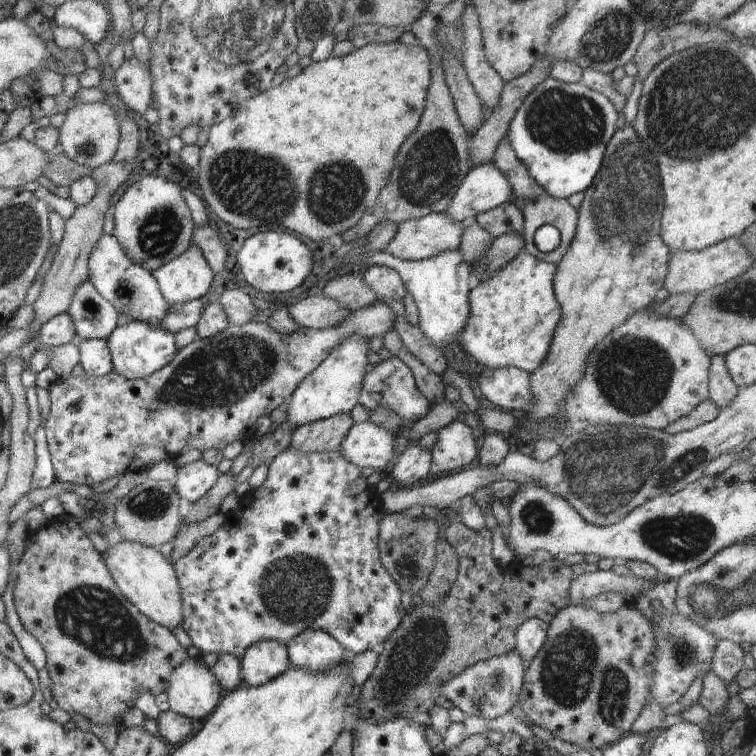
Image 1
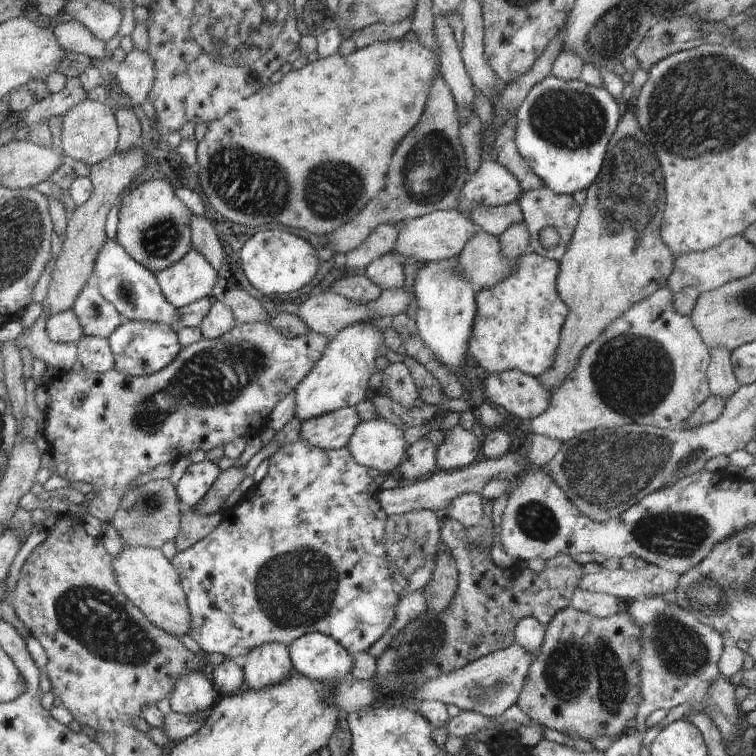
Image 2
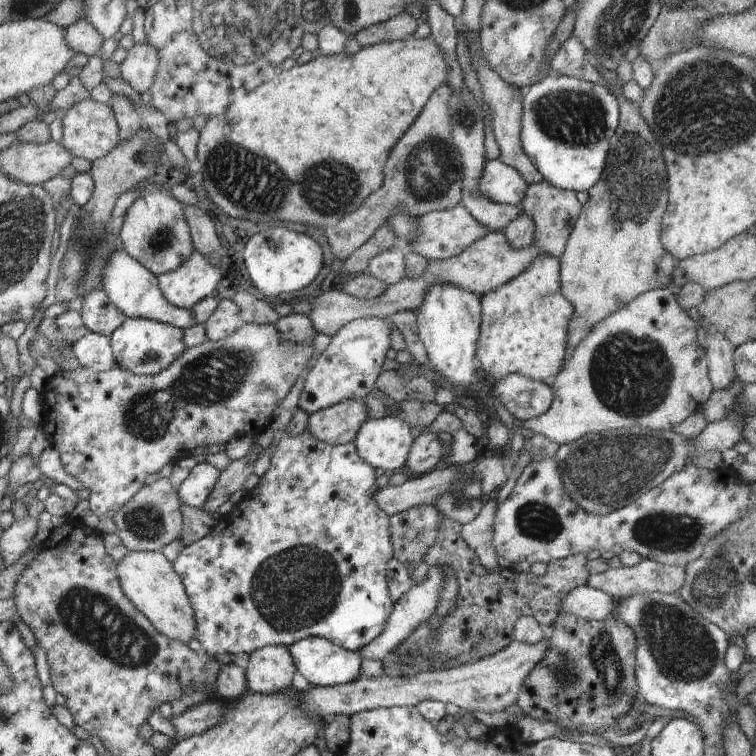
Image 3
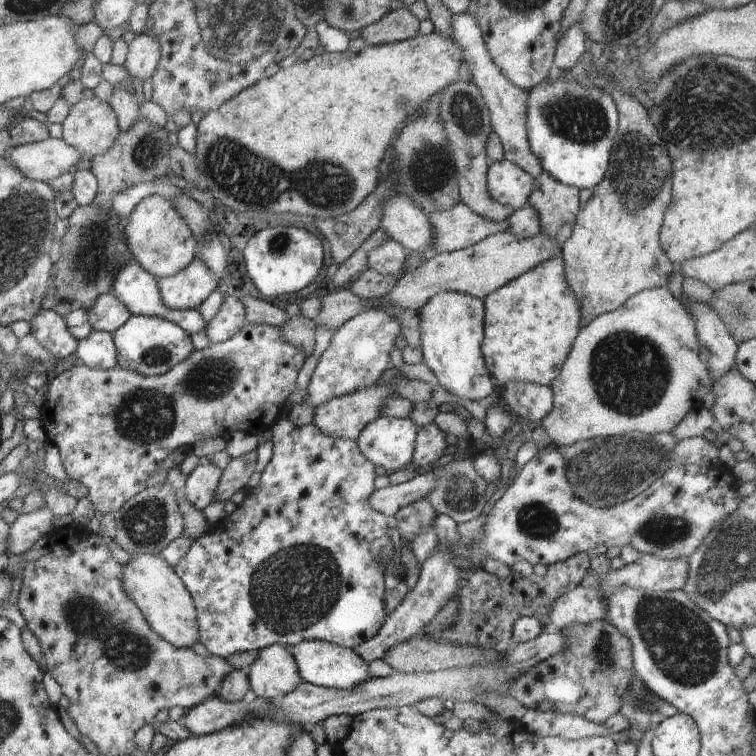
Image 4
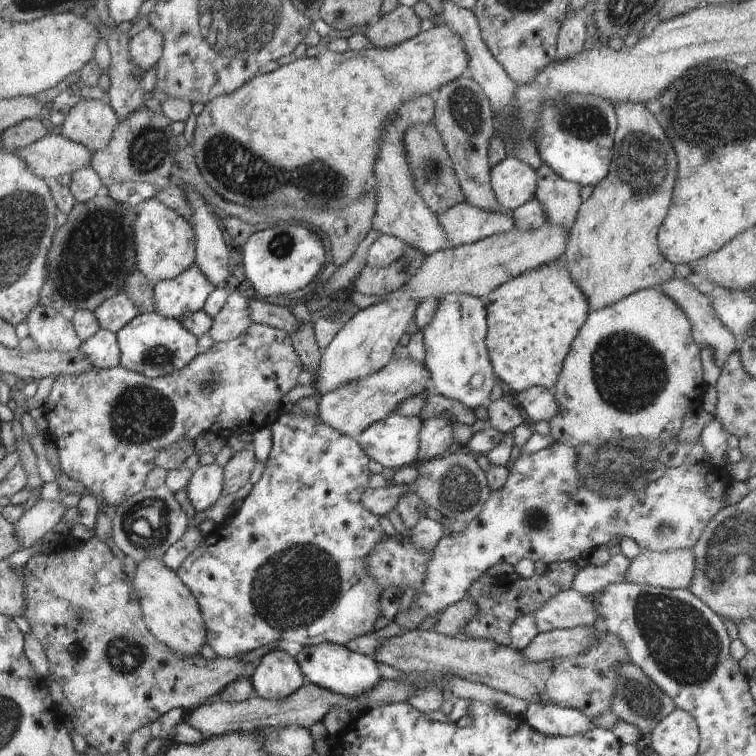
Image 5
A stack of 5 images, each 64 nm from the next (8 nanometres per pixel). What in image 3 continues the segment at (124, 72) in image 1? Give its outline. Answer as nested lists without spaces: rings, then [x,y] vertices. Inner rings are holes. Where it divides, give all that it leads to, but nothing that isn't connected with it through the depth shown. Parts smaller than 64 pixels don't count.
[[[149,42],[145,44],[133,44],[127,52],[125,62],[119,64],[119,76],[121,80],[125,80],[129,84],[131,90],[135,90],[137,94],[143,96],[145,90],[149,90],[155,70],[157,70],[157,54],[155,48],[149,46]]]

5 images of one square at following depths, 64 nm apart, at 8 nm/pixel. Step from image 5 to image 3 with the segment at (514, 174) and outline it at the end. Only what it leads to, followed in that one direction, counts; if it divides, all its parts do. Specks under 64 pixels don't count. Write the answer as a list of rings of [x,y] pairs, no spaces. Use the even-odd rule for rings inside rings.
[[[489,160],[483,166],[483,176],[479,178],[477,190],[495,204],[519,206],[527,188],[529,186],[525,184],[525,180],[519,178],[519,174],[511,166],[499,164],[499,160]]]

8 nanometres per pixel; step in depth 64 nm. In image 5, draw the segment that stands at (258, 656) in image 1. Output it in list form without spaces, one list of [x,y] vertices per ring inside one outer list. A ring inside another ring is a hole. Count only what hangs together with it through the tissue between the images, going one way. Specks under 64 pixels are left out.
[[[269,650],[249,676],[257,698],[283,700],[305,684],[295,658],[283,650]]]

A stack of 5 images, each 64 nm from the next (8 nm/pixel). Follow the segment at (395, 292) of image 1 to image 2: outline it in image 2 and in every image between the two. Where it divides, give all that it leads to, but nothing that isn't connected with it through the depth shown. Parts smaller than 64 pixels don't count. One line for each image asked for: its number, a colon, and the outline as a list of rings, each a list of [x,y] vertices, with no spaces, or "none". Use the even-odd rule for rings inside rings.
2: [[[397,252],[383,254],[375,258],[365,268],[365,278],[371,280],[375,286],[383,290],[401,290],[405,288],[405,276],[403,276],[403,258]]]

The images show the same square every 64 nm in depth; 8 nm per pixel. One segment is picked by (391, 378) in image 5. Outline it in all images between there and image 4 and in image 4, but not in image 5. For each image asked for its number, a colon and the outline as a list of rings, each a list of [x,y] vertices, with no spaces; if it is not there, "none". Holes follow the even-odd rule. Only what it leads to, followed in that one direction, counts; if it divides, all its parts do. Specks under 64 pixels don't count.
4: [[[379,380],[371,386],[371,388],[365,388],[365,390],[359,390],[359,392],[353,392],[349,396],[343,396],[343,398],[335,398],[335,400],[329,400],[325,402],[323,406],[315,408],[315,414],[313,414],[313,426],[317,426],[317,430],[321,430],[325,436],[331,436],[333,440],[351,440],[355,442],[357,436],[361,434],[361,430],[379,418],[379,406],[387,402],[387,398],[393,398],[391,396],[391,388],[383,388],[379,384]]]

